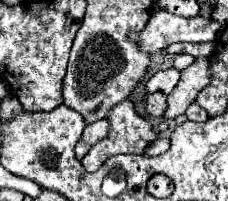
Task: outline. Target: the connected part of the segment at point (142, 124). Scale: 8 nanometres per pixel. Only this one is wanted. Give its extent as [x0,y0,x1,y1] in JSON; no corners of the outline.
[82,99,158,173]

